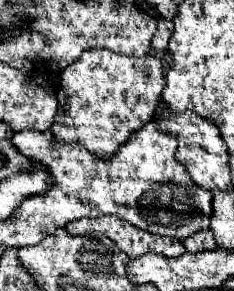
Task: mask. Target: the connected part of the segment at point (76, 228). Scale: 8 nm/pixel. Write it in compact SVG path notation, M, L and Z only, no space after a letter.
M105 215L97 219L79 219L75 223L69 223L65 227L71 235L85 235L85 233L105 233L111 241L117 243L117 247L127 253L129 259L137 259L145 255L147 251L159 253L165 257L181 257L185 253L185 247L177 239L153 235L147 231L141 231L133 227L131 223Z

